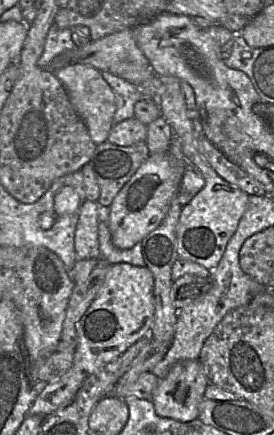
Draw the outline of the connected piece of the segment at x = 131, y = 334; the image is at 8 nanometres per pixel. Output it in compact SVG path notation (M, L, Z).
M128 263L113 264L92 304L76 323L77 344L72 367L59 379L41 385L29 415L49 416L67 405L88 376L100 371L151 332L154 315L154 277L150 270Z

